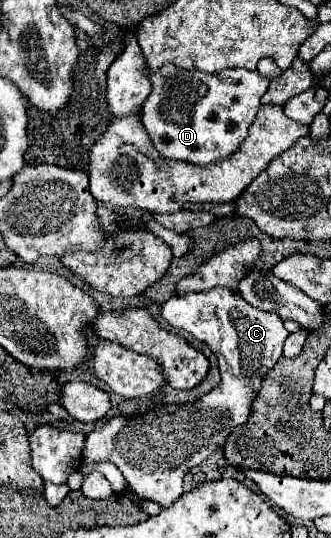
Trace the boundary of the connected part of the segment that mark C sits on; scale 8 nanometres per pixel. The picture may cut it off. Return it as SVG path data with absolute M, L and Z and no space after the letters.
M227 288L171 296L161 304L159 316L175 330L187 330L215 352L221 384L193 404L167 404L141 416L117 416L107 420L101 428L87 434L83 462L113 462L137 494L169 508L171 502L183 494L185 472L199 466L217 448L221 448L229 432L247 420L249 402L259 390L263 376L281 358L281 346L289 332L277 314L253 308L239 294Z

